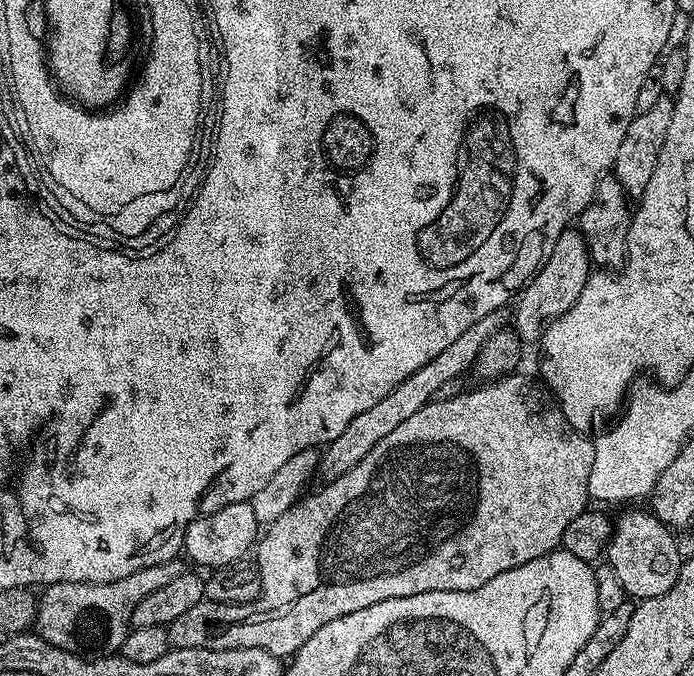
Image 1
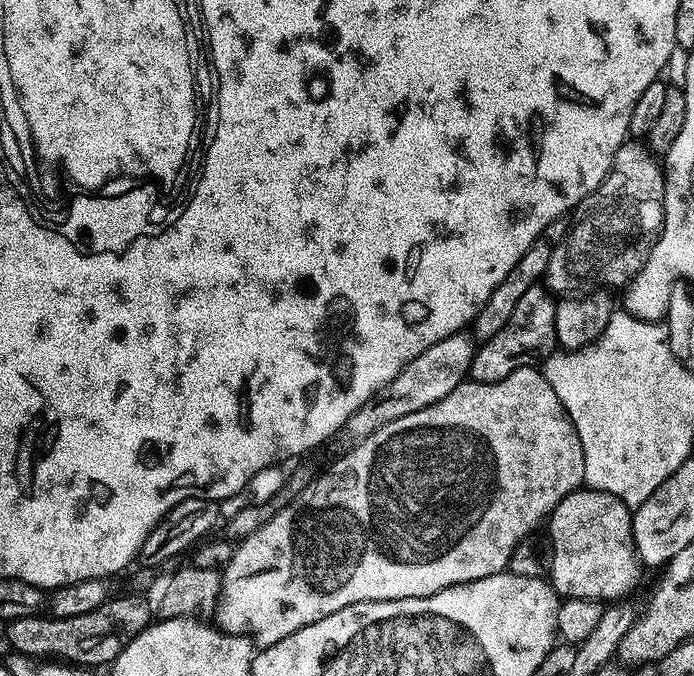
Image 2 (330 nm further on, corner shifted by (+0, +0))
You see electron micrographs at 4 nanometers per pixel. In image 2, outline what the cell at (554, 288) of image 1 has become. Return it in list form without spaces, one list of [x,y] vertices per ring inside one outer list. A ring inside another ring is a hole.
[[[540,284],[530,286],[530,290],[526,290],[517,302],[506,326],[477,347],[476,357],[468,371],[469,377],[478,384],[493,384],[514,374],[514,370],[530,368],[547,360],[558,348],[554,326],[556,305],[557,301]]]

